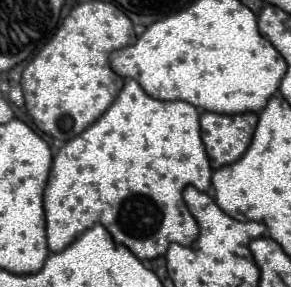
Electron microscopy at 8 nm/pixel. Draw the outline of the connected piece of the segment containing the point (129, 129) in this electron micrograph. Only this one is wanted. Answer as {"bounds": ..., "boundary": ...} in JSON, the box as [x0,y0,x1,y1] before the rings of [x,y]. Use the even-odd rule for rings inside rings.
{"bounds":[44,79,212,261],"boundary":[[[128,79],[126,85],[122,87],[122,91],[118,93],[116,101],[110,105],[110,109],[96,121],[92,123],[86,131],[82,131],[78,137],[70,139],[60,151],[58,155],[54,157],[52,161],[52,169],[50,169],[50,183],[46,185],[44,189],[44,213],[46,213],[46,237],[48,249],[51,253],[62,251],[66,245],[70,245],[84,229],[88,229],[90,225],[94,225],[96,221],[102,223],[108,233],[114,237],[116,243],[128,247],[140,261],[144,259],[154,259],[154,257],[160,257],[166,253],[168,245],[170,243],[180,243],[180,245],[190,245],[196,237],[198,237],[198,223],[196,219],[190,215],[184,199],[182,199],[182,189],[186,185],[194,185],[196,189],[200,191],[206,191],[210,187],[210,175],[212,175],[212,169],[210,169],[210,163],[208,163],[208,157],[206,157],[206,151],[204,151],[204,145],[202,145],[202,139],[200,139],[200,123],[198,123],[200,115],[196,111],[194,105],[188,105],[186,101],[158,101],[154,97],[148,97],[144,93],[144,89],[134,81],[134,79]]]}

